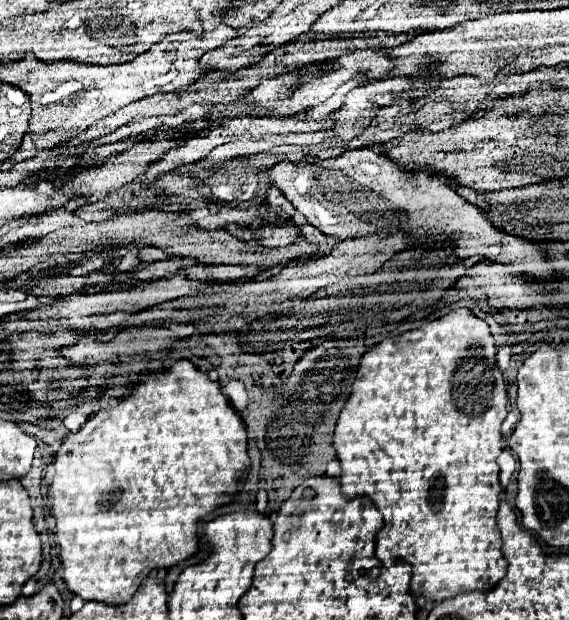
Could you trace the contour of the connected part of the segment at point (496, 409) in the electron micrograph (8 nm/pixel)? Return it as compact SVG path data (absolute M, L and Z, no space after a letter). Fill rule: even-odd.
M465 308L455 310L453 314L447 314L445 318L439 318L437 322L429 322L419 330L411 330L411 332L403 332L401 336L387 338L385 342L377 344L373 350L363 354L355 382L353 382L353 394L347 400L345 410L341 412L337 428L335 428L333 446L337 450L337 456L343 468L339 482L341 482L341 490L345 498L357 498L357 492L365 492L365 496L371 498L371 502L379 508L385 520L383 528L377 532L375 556L381 560L381 564L389 564L389 566L397 562L411 564L413 574L411 574L409 592L413 596L425 596L433 602L449 600L457 594L465 594L473 590L491 590L507 574L507 560L501 554L501 534L495 522L495 516L499 510L499 494L501 494L497 456L503 450L501 424L507 416L507 388L503 384L503 374L499 372L497 362L493 360L493 356L489 356L495 352L497 352L495 340L489 334L489 326L485 324L485 320L469 314ZM469 346L481 346L481 350L485 350L485 356L469 356Z

